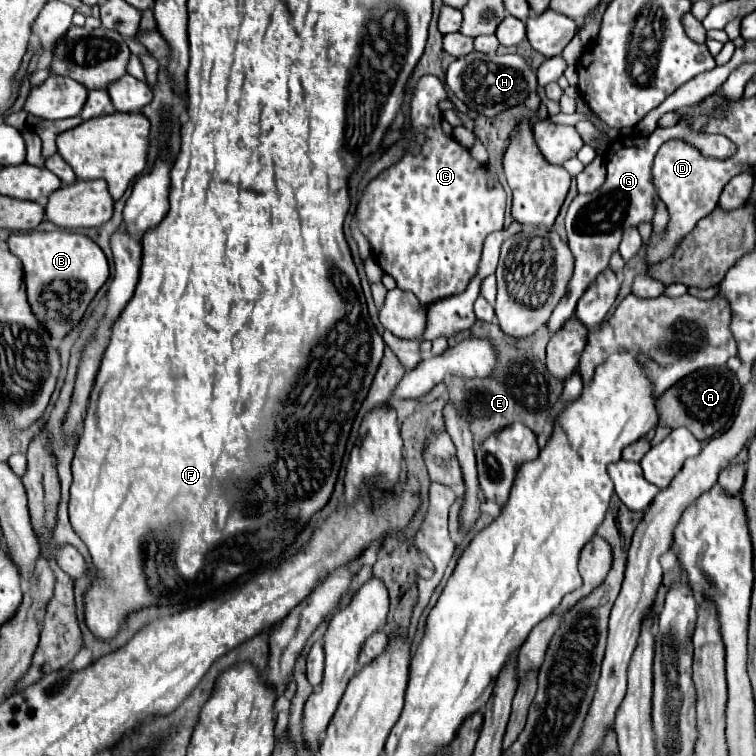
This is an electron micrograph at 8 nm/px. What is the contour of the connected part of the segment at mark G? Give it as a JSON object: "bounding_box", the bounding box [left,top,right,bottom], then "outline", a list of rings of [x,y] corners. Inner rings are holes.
{"bounding_box":[548,119,706,335],"outline":[[[684,119],[684,121],[680,121],[680,123],[676,123],[674,127],[658,127],[650,137],[642,137],[642,135],[622,135],[622,137],[618,137],[616,141],[612,141],[612,145],[610,145],[610,149],[608,149],[608,153],[606,153],[606,169],[608,169],[608,177],[606,177],[606,183],[598,189],[598,191],[594,191],[594,193],[588,193],[588,195],[578,195],[572,203],[570,203],[570,209],[568,209],[568,215],[566,215],[566,231],[568,231],[568,245],[572,247],[572,253],[574,253],[574,257],[576,257],[576,269],[574,269],[574,277],[572,277],[572,283],[570,283],[570,287],[568,287],[568,295],[558,303],[558,307],[556,307],[556,311],[552,313],[552,317],[550,317],[550,321],[548,321],[548,329],[550,329],[550,335],[554,335],[554,333],[558,333],[562,327],[564,327],[564,323],[568,321],[568,319],[572,319],[572,313],[574,313],[574,309],[576,309],[576,303],[578,303],[578,299],[582,297],[582,293],[586,291],[586,287],[608,267],[608,261],[610,261],[610,257],[612,257],[612,253],[614,251],[618,251],[618,245],[620,245],[620,241],[622,241],[622,231],[624,229],[630,229],[630,227],[638,227],[640,223],[650,223],[652,221],[652,217],[654,217],[654,183],[652,183],[652,163],[654,163],[654,155],[656,155],[656,151],[658,151],[658,147],[662,145],[662,143],[666,143],[668,139],[674,139],[674,137],[678,137],[678,139],[684,139],[684,141],[690,141],[690,143],[694,143],[694,147],[696,147],[696,143],[698,143],[698,137],[704,137],[706,133],[704,131],[694,131],[692,129],[692,125]]]}

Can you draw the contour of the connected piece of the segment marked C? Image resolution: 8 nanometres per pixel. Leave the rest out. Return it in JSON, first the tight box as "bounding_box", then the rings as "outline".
{"bounding_box":[356,75,506,305],"outline":[[[434,75],[422,77],[410,101],[412,107],[410,147],[396,165],[384,169],[378,177],[374,177],[368,183],[356,211],[358,229],[370,241],[372,255],[382,267],[382,271],[394,277],[400,289],[412,291],[424,305],[464,291],[464,287],[476,273],[484,239],[488,237],[488,233],[502,229],[506,207],[504,189],[502,187],[490,189],[486,185],[484,165],[474,161],[466,147],[462,147],[458,141],[454,141],[454,137],[448,137],[442,131],[440,127],[442,113],[438,109],[440,99],[446,99],[446,91],[440,79]]]}

